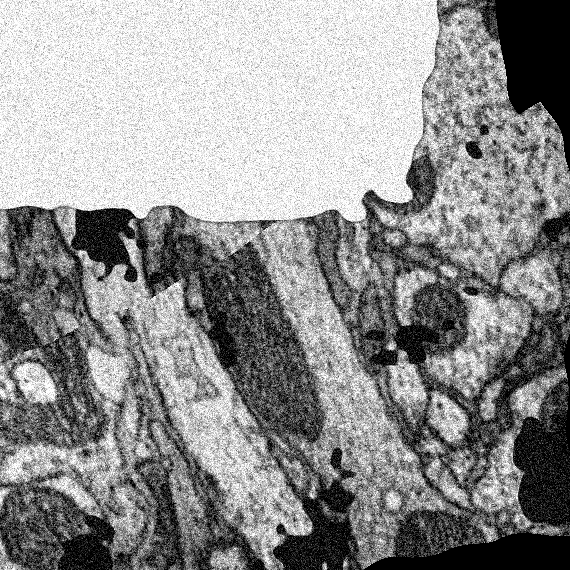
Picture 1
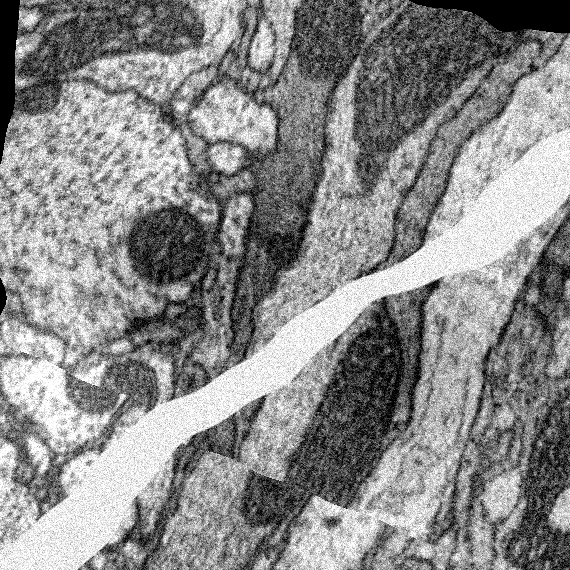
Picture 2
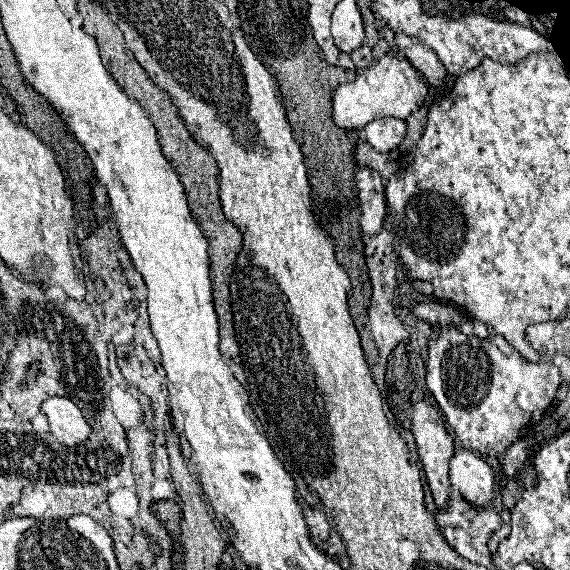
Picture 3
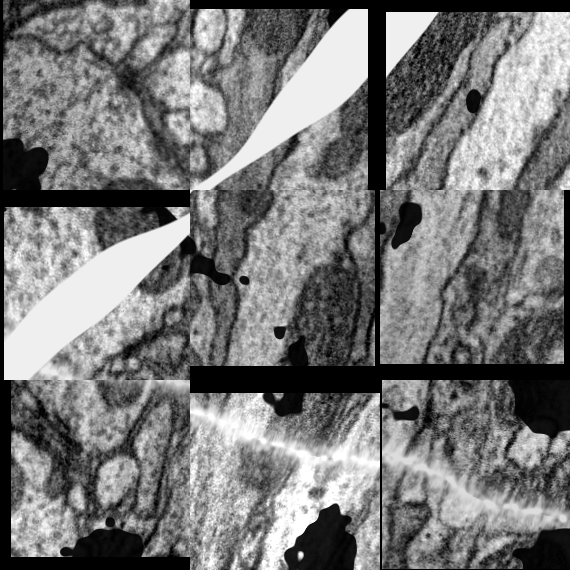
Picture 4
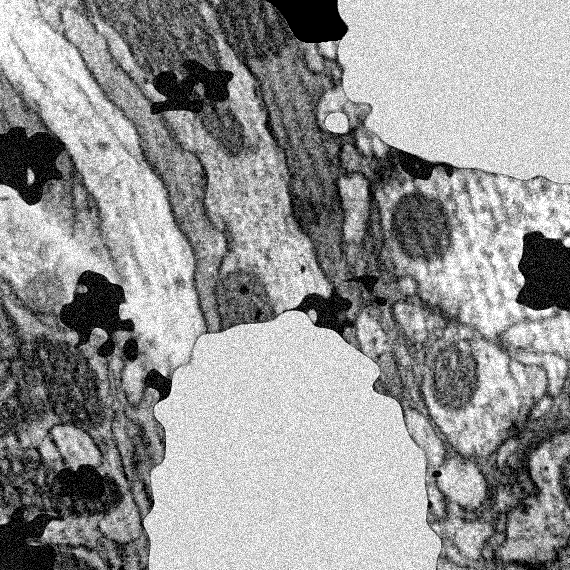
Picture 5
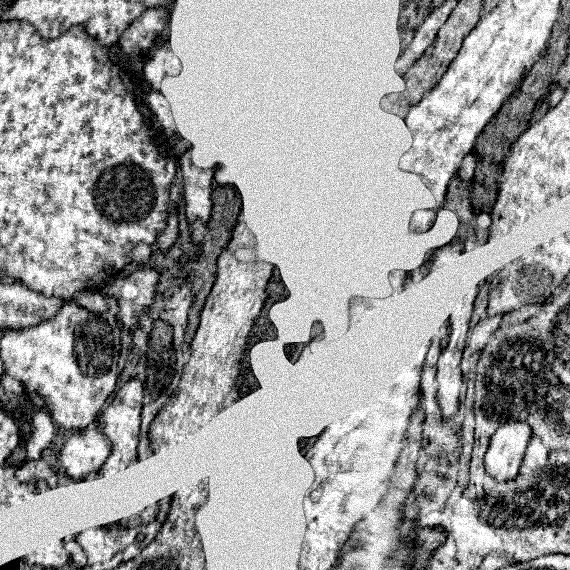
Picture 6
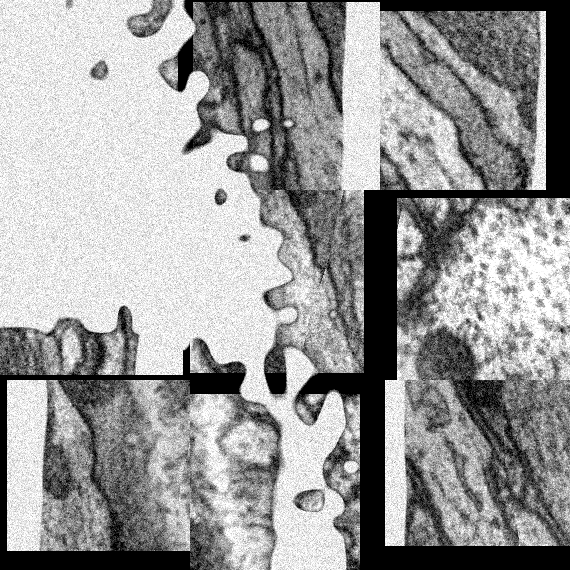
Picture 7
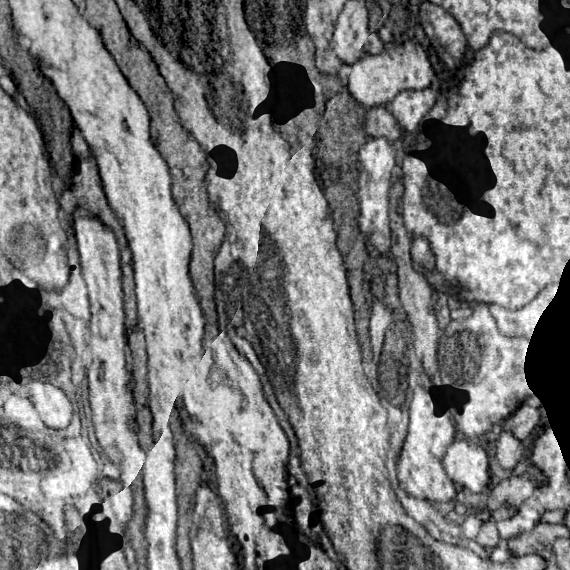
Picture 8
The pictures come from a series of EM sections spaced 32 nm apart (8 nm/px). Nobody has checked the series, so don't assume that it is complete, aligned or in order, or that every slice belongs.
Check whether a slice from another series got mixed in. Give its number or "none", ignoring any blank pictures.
none

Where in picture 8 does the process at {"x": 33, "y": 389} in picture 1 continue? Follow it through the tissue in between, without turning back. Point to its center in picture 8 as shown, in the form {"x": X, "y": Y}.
{"x": 55, "y": 409}

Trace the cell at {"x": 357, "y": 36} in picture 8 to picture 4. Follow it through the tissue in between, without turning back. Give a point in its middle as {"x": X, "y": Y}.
{"x": 209, "y": 23}

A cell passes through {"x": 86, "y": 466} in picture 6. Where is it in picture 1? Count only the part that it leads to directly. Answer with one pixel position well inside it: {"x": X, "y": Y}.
{"x": 449, "y": 420}

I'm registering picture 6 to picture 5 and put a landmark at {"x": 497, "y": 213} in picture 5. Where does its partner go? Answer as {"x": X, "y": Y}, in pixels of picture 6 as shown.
{"x": 44, "y": 174}

